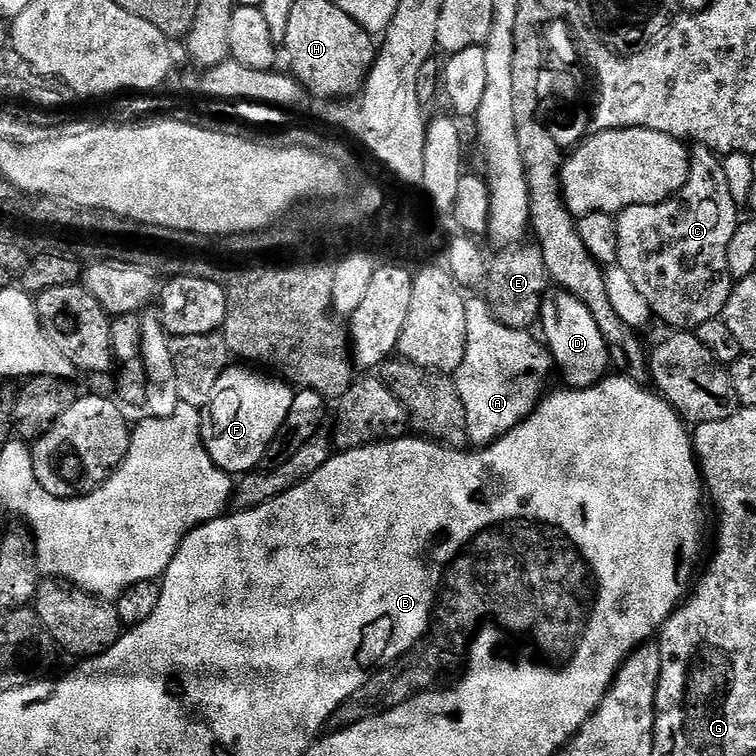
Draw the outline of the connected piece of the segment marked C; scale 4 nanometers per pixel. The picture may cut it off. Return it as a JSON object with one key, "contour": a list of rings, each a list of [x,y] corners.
{"contour":[[[720,168],[716,172],[716,180],[696,180],[690,178],[682,186],[682,190],[678,190],[676,195],[668,200],[664,200],[660,204],[651,204],[650,206],[630,206],[626,210],[622,210],[615,217],[616,234],[618,244],[618,254],[616,255],[616,264],[622,270],[626,270],[626,275],[630,277],[630,282],[634,282],[638,294],[642,294],[642,298],[646,298],[646,302],[650,306],[653,317],[672,330],[695,330],[698,326],[702,326],[702,322],[710,322],[711,320],[719,320],[724,315],[724,307],[726,306],[726,298],[730,298],[732,293],[733,279],[728,272],[726,266],[726,246],[730,246],[730,238],[734,238],[734,230],[738,223],[736,217],[736,200],[732,197],[732,188],[728,185],[728,172],[724,168]]]}

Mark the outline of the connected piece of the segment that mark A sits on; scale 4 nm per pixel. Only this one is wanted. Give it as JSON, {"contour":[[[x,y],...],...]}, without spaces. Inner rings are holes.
{"contour":[[[472,296],[467,297],[464,302],[466,308],[466,330],[467,330],[467,342],[466,342],[466,354],[463,355],[462,365],[458,368],[456,373],[453,373],[452,379],[455,382],[455,388],[458,390],[458,396],[462,400],[463,412],[466,414],[466,430],[468,441],[471,445],[475,447],[484,447],[488,444],[492,444],[497,440],[498,437],[509,435],[514,428],[532,413],[533,409],[539,404],[542,391],[542,376],[551,374],[554,361],[551,357],[551,352],[548,351],[547,347],[536,337],[532,336],[532,332],[524,329],[522,331],[514,330],[512,327],[508,326],[507,323],[497,321],[499,320],[493,313],[490,312],[488,308],[488,303],[483,300],[483,297]]]}

